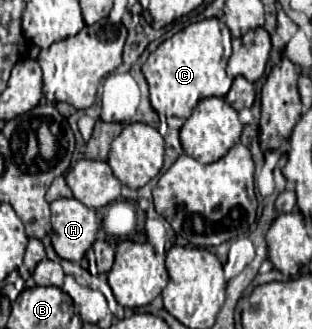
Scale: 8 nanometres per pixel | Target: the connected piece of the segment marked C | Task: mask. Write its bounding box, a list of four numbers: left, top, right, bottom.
[142,19,232,117]

